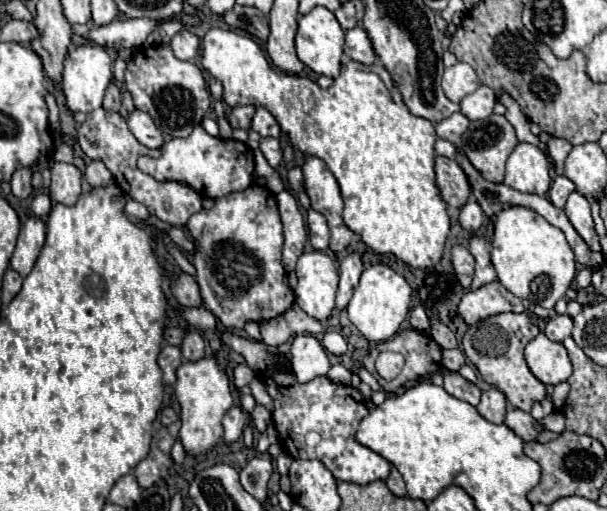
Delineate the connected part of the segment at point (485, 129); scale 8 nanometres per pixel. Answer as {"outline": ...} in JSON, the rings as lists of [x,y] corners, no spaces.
{"outline":[[[492,114],[486,120],[470,122],[458,148],[470,164],[494,184],[504,182],[504,164],[518,144],[512,124],[504,116]]]}

